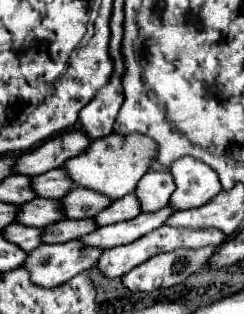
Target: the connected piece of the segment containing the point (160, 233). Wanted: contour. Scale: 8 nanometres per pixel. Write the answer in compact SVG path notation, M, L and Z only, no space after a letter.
M163 225L143 237L139 237L137 241L133 243L127 243L127 245L119 245L119 247L113 247L113 249L107 249L103 251L103 255L99 257L99 263L97 263L97 269L109 277L109 279L115 279L115 277L123 277L125 273L129 273L133 267L141 265L143 261L159 255L159 253L167 253L167 251L173 251L173 249L199 249L199 247L207 247L207 245L221 245L225 241L225 235L221 231L215 231L215 229L183 229L183 227L169 227L169 225Z

